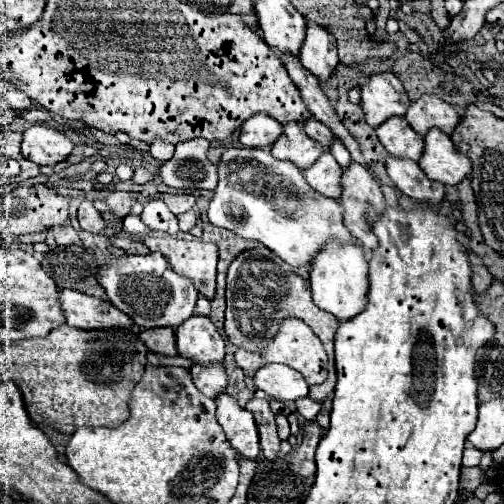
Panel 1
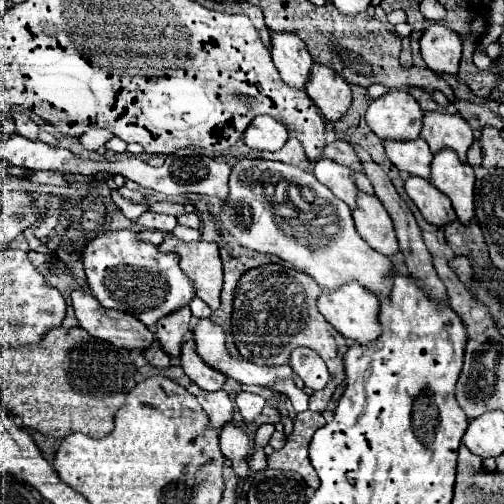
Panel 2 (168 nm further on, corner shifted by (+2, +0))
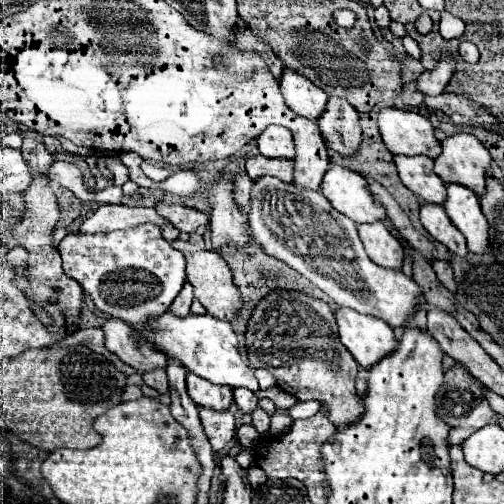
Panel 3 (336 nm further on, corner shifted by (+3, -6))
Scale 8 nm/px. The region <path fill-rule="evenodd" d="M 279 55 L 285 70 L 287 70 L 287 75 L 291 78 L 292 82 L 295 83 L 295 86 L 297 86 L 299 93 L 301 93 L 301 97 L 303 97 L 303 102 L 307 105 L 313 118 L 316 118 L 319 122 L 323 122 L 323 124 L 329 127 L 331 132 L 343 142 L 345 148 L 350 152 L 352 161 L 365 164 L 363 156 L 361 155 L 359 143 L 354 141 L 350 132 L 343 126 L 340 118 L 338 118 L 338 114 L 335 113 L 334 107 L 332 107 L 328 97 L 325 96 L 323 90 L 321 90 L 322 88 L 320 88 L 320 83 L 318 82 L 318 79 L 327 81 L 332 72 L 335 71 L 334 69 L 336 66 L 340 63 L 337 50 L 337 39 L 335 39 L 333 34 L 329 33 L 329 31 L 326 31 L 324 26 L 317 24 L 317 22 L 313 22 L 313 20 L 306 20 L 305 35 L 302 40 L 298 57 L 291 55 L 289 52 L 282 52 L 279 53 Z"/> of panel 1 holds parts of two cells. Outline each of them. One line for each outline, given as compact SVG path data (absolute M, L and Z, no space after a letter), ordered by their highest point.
M306 20L305 35L298 57L311 74L327 81L340 63L337 39L324 26L313 20Z
M289 52L279 53L280 60L283 63L287 75L291 78L292 82L297 86L303 102L307 105L309 112L313 118L323 122L325 126L331 129L331 132L345 145L349 150L352 161L365 164L363 156L361 155L359 143L354 141L350 132L343 126L338 114L336 114L334 107L330 104L328 97L323 93L322 88L319 86L318 77L311 74L309 70L303 67L299 57L291 55Z

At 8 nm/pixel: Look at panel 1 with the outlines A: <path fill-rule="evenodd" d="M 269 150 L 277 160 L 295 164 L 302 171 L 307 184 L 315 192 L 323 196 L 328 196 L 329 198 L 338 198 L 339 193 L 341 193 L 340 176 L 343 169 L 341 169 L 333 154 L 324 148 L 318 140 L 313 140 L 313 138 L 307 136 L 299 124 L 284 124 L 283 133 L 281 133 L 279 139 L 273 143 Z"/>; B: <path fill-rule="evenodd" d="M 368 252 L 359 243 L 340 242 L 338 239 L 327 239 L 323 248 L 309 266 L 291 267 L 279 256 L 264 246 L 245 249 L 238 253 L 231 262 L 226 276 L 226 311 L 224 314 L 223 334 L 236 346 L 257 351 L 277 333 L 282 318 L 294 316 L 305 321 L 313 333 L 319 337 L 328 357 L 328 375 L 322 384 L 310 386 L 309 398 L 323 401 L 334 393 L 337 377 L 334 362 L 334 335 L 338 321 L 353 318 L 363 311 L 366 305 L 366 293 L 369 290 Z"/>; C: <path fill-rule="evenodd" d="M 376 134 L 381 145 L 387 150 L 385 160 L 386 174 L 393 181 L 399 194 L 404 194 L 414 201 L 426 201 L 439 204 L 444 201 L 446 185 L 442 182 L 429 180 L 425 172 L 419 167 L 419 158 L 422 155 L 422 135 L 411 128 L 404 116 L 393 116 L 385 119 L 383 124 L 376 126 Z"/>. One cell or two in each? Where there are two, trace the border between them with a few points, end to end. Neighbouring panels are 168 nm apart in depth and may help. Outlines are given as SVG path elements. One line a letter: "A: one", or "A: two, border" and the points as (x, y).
A: two, border (325, 148), (318, 158), (302, 171)
B: two, border (309, 266), (308, 280), (312, 301), (324, 311), (329, 312), (337, 321)
C: two, border (388, 155), (406, 157), (417, 162)

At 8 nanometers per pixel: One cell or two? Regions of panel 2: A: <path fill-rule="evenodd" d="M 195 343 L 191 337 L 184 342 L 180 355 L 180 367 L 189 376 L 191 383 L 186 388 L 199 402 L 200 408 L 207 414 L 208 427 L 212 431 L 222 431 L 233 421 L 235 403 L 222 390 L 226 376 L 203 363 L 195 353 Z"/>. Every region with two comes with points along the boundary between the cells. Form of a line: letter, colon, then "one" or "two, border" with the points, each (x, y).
A: two, border (191, 383), (207, 391), (221, 389)

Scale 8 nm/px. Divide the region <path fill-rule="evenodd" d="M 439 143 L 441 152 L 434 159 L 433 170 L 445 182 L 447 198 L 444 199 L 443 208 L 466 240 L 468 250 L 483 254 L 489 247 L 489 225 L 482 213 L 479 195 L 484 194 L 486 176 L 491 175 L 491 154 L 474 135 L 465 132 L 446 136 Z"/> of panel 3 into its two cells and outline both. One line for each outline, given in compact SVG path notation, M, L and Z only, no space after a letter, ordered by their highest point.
M458 132L439 141L441 152L433 170L443 182L468 186L477 195L484 194L485 180L491 175L492 157L474 135Z
M447 182L445 187L447 198L443 208L448 218L463 235L468 250L483 254L489 247L489 225L482 213L479 195L463 184Z

